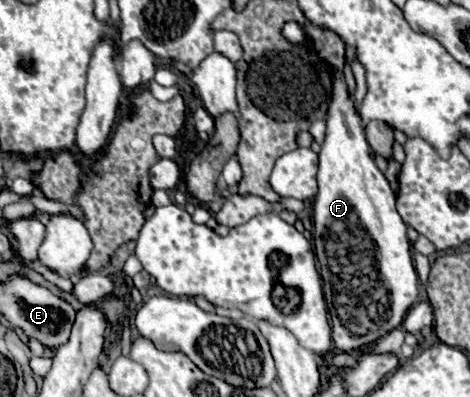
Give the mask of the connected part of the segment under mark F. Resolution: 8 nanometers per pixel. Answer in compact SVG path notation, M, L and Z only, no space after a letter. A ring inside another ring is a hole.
M330 67L332 99L326 115L326 137L320 149L320 171L318 171L318 195L314 199L314 251L320 261L320 275L324 281L324 297L332 319L332 341L340 353L350 353L376 343L380 337L390 333L404 321L406 311L418 297L418 275L412 265L410 241L406 225L396 211L394 191L376 167L370 153L370 145L364 137L364 123L356 109L354 95L350 93L344 73Z

